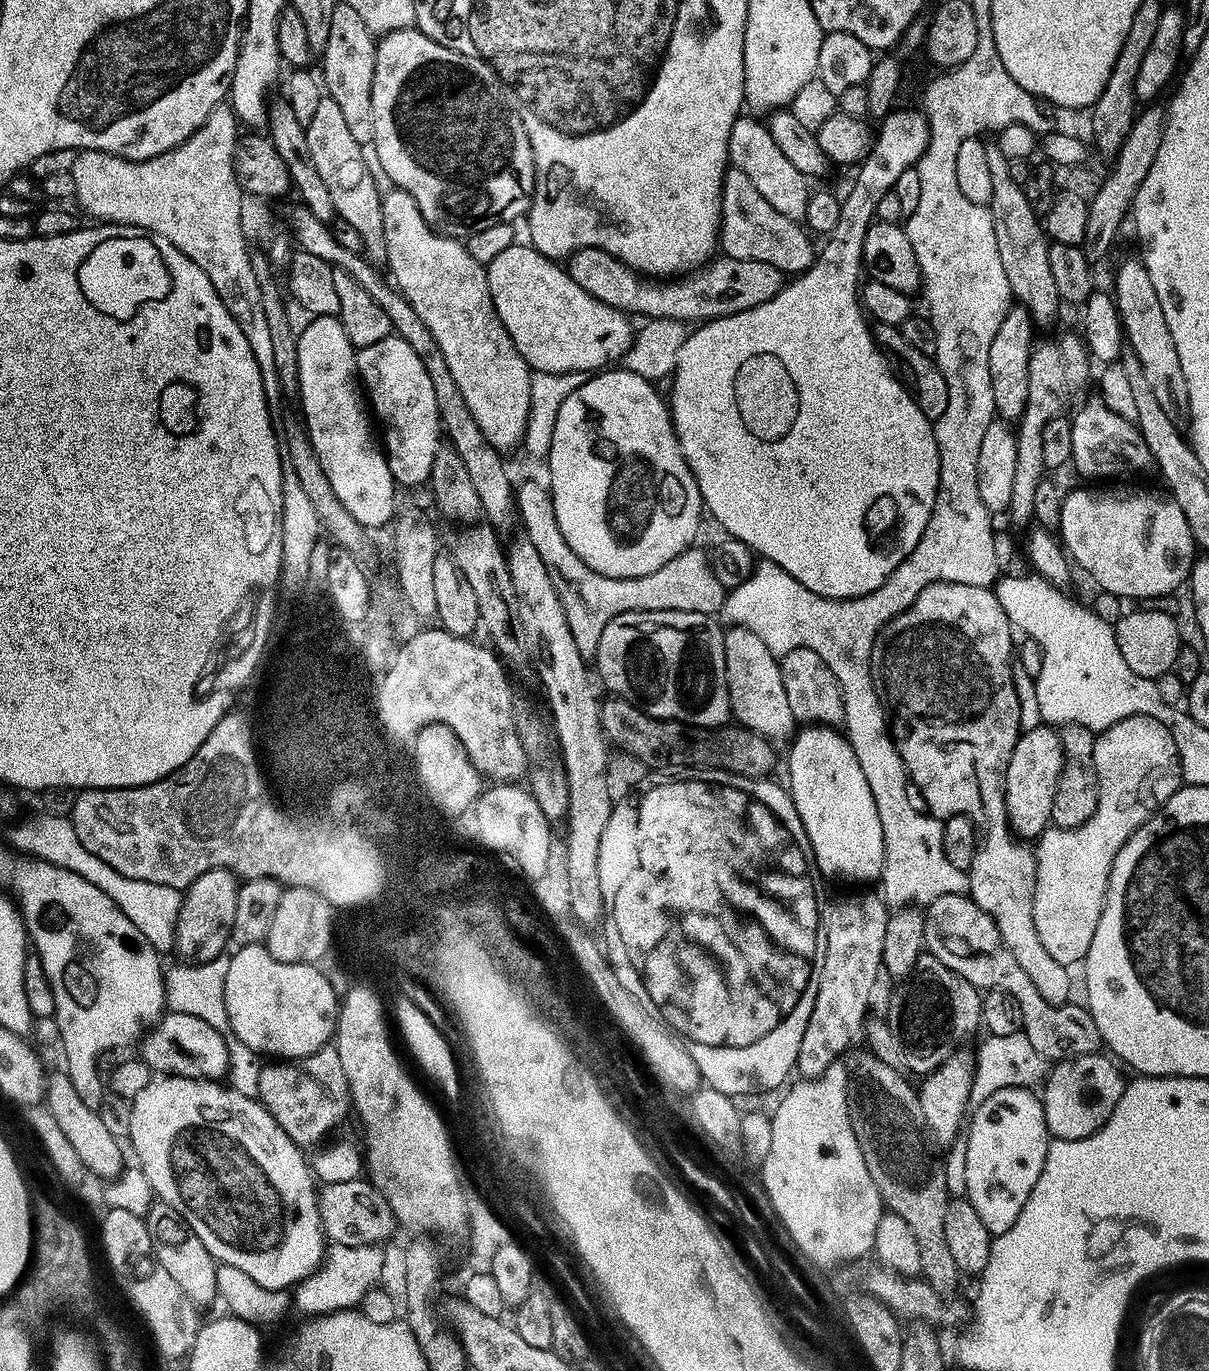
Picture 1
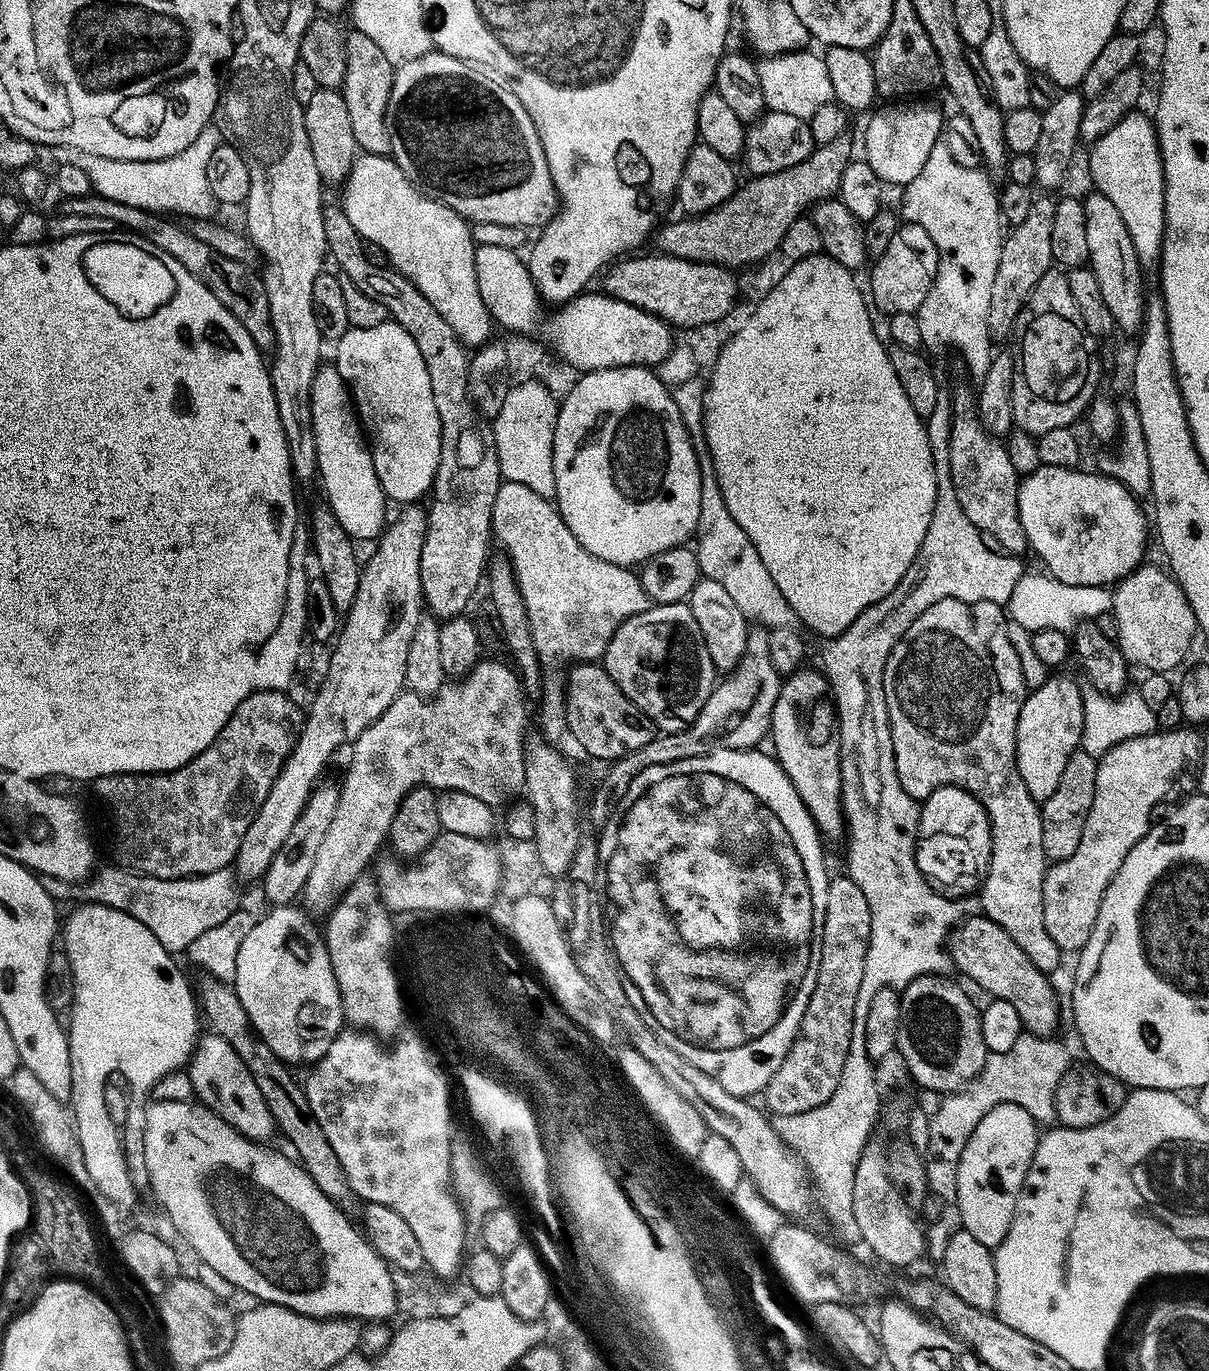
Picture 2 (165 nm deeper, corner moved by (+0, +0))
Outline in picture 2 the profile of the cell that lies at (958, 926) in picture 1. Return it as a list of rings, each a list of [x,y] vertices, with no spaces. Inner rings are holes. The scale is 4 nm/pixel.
[[[983,914],[969,916],[959,926],[952,928],[947,949],[951,952],[955,971],[973,980],[989,997],[1010,1002],[1018,1010],[1025,1029],[1034,1036],[1051,1037],[1060,1024],[1062,1007],[1051,988],[1049,977],[1018,950],[1014,938]]]

